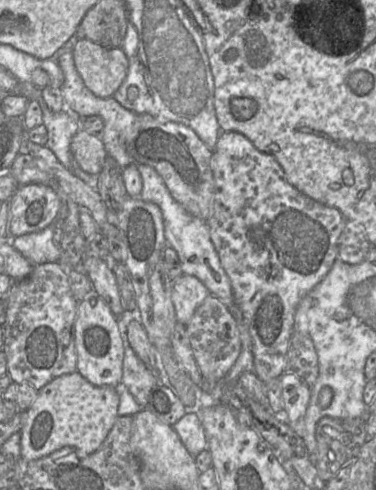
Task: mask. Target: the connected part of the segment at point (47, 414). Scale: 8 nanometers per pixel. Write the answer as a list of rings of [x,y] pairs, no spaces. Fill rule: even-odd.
[[[78,372],[53,379],[38,391],[36,401],[26,411],[20,430],[20,458],[40,459],[63,447],[76,448],[86,454],[96,452],[118,418],[119,403],[116,388],[95,386]]]

